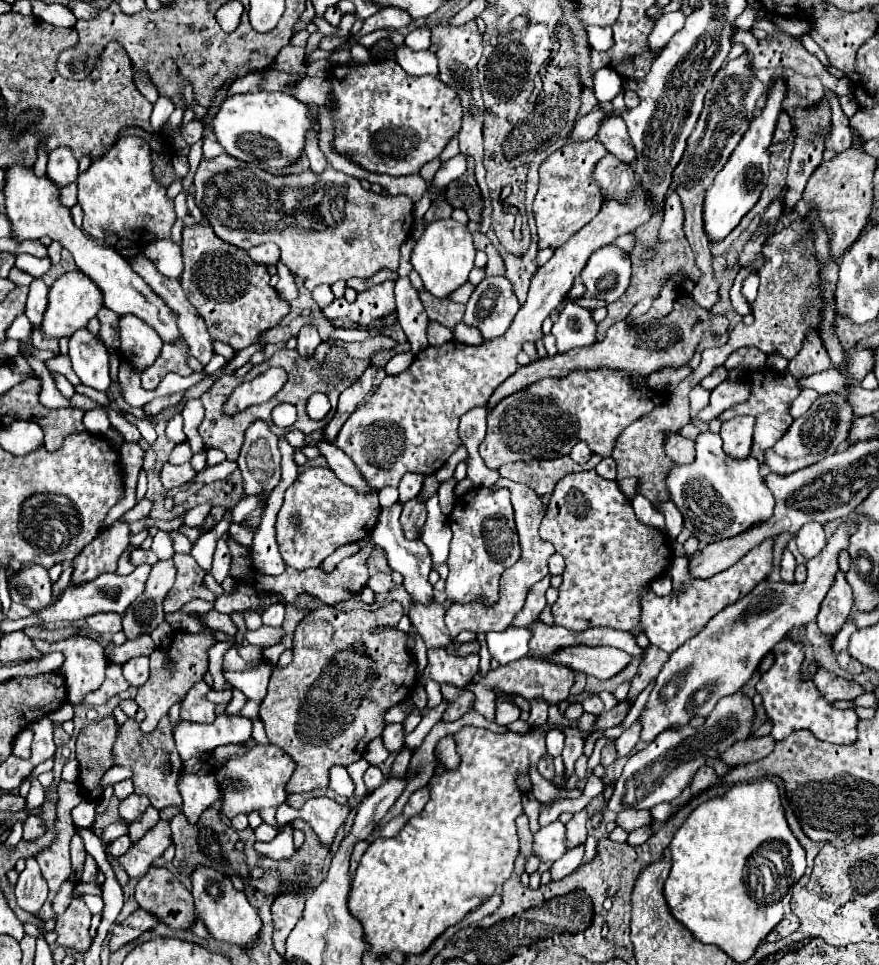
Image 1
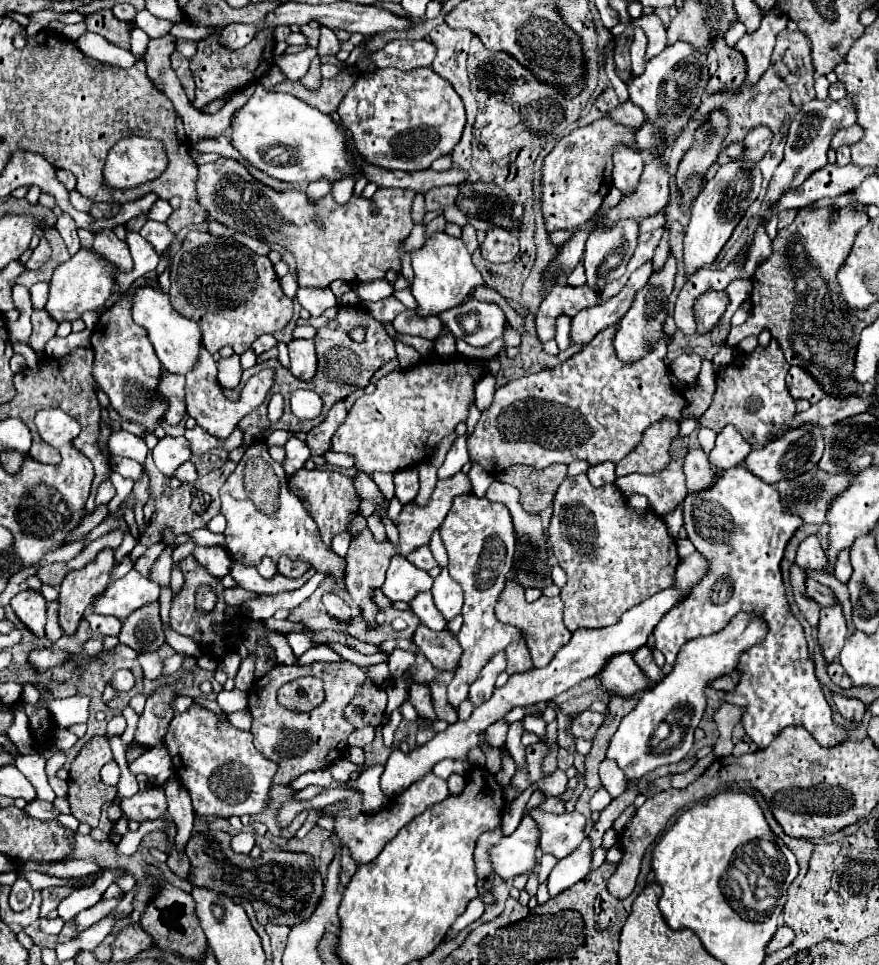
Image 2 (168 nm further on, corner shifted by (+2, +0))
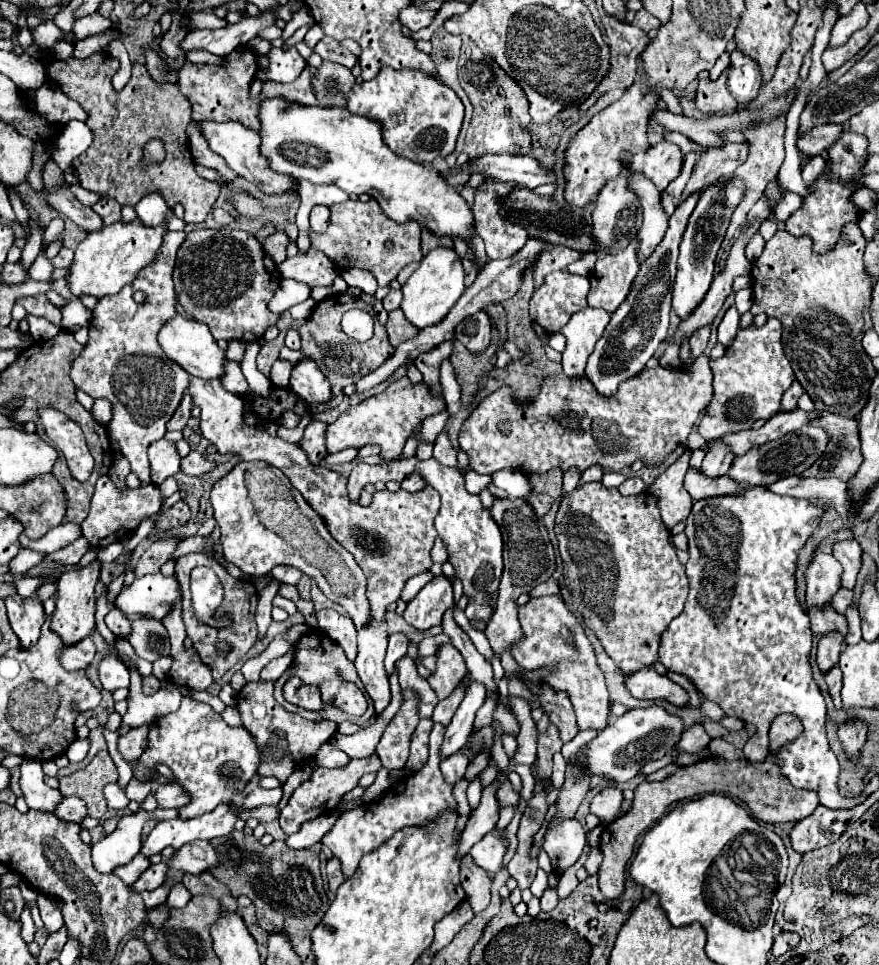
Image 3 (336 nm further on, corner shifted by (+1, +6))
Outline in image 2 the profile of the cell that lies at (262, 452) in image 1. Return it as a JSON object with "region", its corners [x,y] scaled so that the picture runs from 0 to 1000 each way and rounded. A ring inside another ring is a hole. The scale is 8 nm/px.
{"region":[[[294,459],[280,465],[278,476],[273,476],[268,488],[262,492],[262,501],[257,498],[250,507],[250,532],[257,536],[257,550],[255,550],[255,569],[273,581],[280,588],[291,588],[300,577],[307,577],[312,583],[316,579],[330,577],[332,581],[346,581],[350,583],[359,594],[371,594],[382,602],[382,606],[391,606],[391,577],[382,575],[373,565],[364,561],[364,550],[350,530],[346,527],[344,519],[328,507],[325,494],[319,480],[312,480],[312,476],[305,472],[305,463]]]}

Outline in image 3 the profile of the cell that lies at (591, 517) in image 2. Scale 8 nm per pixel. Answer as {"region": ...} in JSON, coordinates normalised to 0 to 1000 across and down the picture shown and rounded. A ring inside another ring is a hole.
{"region":[[[686,501],[659,503],[654,509],[641,513],[634,530],[631,552],[641,579],[643,606],[650,612],[652,629],[663,639],[663,648],[681,660],[691,679],[709,699],[743,689],[747,685],[750,658],[757,654],[761,644],[777,633],[782,621],[779,588],[770,579],[763,552],[750,534],[743,513],[729,511],[725,515],[709,515],[702,505],[693,507]]]}

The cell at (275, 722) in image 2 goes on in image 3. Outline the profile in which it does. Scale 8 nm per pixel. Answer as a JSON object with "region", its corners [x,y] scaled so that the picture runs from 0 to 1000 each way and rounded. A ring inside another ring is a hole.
{"region":[[[290,706],[281,708],[270,722],[270,735],[274,737],[276,753],[292,766],[295,778],[297,778],[297,805],[315,805],[320,811],[327,809],[327,805],[336,799],[338,793],[345,789],[354,789],[363,774],[367,770],[374,770],[379,762],[383,760],[381,747],[349,747],[340,741],[333,741],[324,737],[313,724],[311,724],[311,706]]]}

